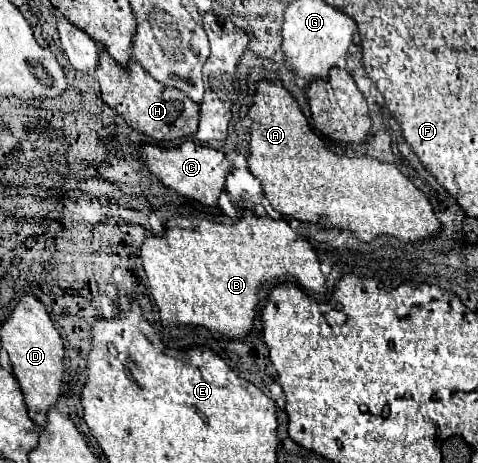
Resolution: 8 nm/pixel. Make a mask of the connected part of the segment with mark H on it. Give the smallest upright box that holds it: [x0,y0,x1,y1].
[97,50,199,140]

